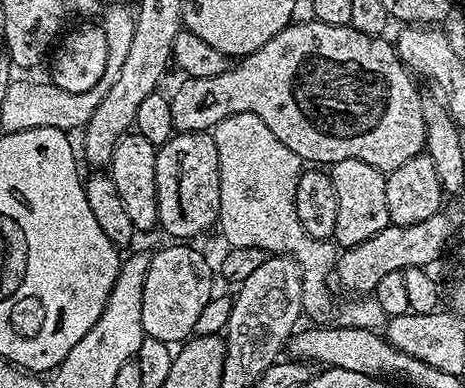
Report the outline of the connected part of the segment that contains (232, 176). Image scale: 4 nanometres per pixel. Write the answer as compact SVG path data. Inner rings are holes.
M241 113L221 121L213 128L217 141L217 157L221 169L221 209L217 231L223 234L227 247L256 247L271 255L290 255L299 262L303 274L303 315L311 318L319 325L334 325L336 327L360 327L363 330L379 329L386 324L388 315L385 309L374 297L351 297L348 303L335 303L331 296L331 287L335 264L337 262L337 247L334 242L325 239L314 239L305 233L300 219L297 217L297 181L301 170L301 161L253 113Z

